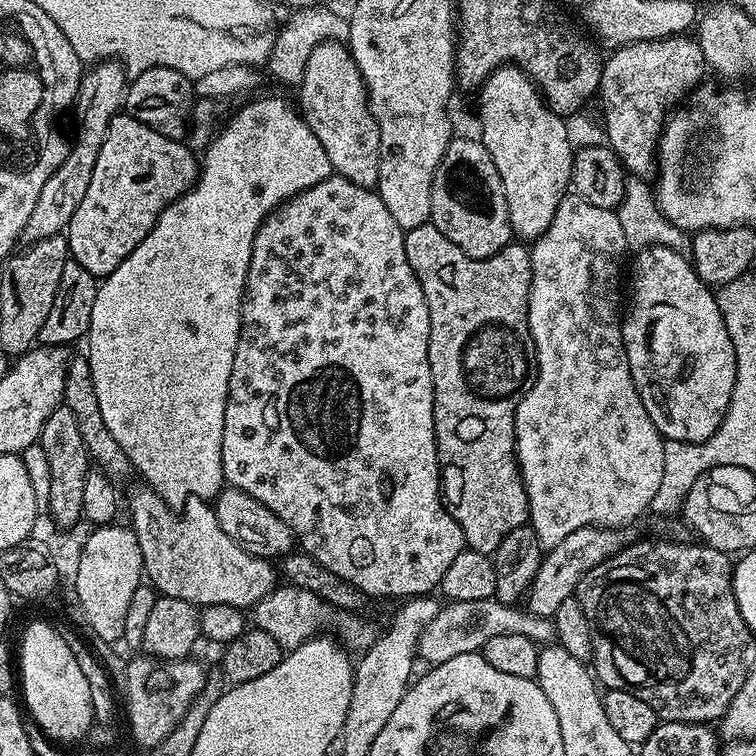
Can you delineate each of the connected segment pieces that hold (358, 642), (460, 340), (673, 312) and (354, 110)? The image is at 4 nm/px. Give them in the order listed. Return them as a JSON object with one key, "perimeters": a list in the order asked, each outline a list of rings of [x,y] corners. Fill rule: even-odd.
{"perimeters":[[[[277,586],[270,594],[266,594],[266,598],[252,605],[250,620],[255,627],[266,630],[266,634],[270,634],[270,638],[274,638],[274,642],[278,642],[284,650],[302,646],[319,633],[316,632],[319,628],[333,628],[336,631],[335,639],[348,650],[353,650],[352,648],[363,650],[374,646],[378,635],[378,628],[375,628],[359,611],[336,608],[310,590],[291,586]]],[[[432,223],[414,226],[404,233],[406,262],[422,286],[430,314],[428,361],[434,386],[436,454],[442,469],[442,499],[458,522],[464,543],[471,551],[492,556],[510,530],[529,523],[526,486],[516,461],[514,422],[520,399],[536,381],[536,347],[528,325],[528,299],[532,285],[532,253],[513,242],[485,260],[467,256]]],[[[657,244],[651,248],[645,248],[639,253],[636,265],[632,268],[632,276],[636,281],[632,284],[632,305],[627,305],[626,315],[622,320],[624,330],[624,349],[630,366],[630,374],[634,378],[634,386],[638,390],[638,398],[642,398],[642,406],[646,406],[646,414],[654,422],[654,426],[665,440],[677,440],[678,442],[690,442],[701,444],[706,442],[718,430],[718,426],[724,421],[724,415],[728,412],[730,398],[734,390],[734,378],[736,377],[736,355],[734,354],[734,342],[730,342],[730,334],[726,330],[726,322],[722,318],[722,310],[716,301],[716,292],[707,284],[703,284],[698,278],[691,259],[683,251],[674,248],[663,248]]],[[[335,40],[316,44],[305,62],[305,74],[298,91],[299,111],[310,130],[314,130],[314,138],[322,142],[333,173],[354,182],[354,186],[375,189],[380,169],[380,131],[368,107],[364,79],[347,47]]]]}

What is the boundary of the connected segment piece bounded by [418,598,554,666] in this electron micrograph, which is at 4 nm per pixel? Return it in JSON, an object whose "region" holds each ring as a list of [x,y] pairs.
{"region":[[[495,598],[482,602],[453,600],[445,603],[438,614],[434,614],[434,622],[425,624],[420,633],[418,656],[428,666],[450,662],[450,658],[458,658],[458,654],[480,652],[486,642],[494,638],[494,634],[522,634],[522,638],[530,638],[538,646],[544,646],[553,639],[554,629],[549,617],[539,616],[520,606],[504,604]]]}

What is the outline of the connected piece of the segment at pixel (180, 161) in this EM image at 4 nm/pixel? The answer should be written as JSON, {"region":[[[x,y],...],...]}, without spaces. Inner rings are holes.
{"region":[[[112,116],[106,126],[102,150],[98,150],[98,162],[94,162],[94,174],[90,174],[90,186],[86,186],[86,194],[82,194],[82,202],[78,202],[78,210],[74,210],[66,229],[71,259],[90,270],[94,277],[110,275],[132,253],[134,246],[150,234],[162,210],[196,183],[198,160],[192,157],[186,145],[184,140],[171,140],[166,134],[158,134],[158,130],[150,130],[150,126],[138,122],[133,116]]]}

